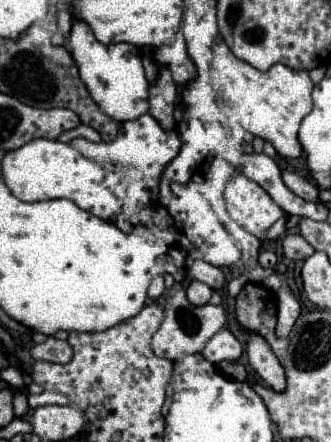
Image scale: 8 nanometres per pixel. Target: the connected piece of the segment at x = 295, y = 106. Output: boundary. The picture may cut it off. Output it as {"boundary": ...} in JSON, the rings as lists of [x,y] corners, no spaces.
{"boundary":[[[224,42],[214,44],[214,62],[212,78],[216,92],[232,106],[234,120],[248,130],[250,134],[270,140],[280,156],[300,158],[302,144],[298,142],[298,128],[304,116],[312,110],[312,80],[306,70],[292,70],[284,64],[274,64],[270,70],[260,72],[238,60]]]}

